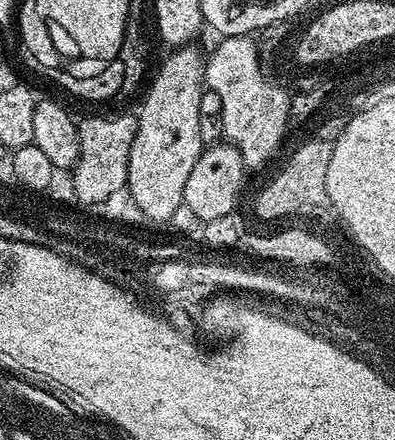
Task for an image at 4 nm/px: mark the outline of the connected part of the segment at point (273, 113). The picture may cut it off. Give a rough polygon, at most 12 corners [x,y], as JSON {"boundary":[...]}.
{"boundary":[[225,37],[205,61],[223,137],[255,164],[279,141],[287,100],[263,84],[260,46]]}

